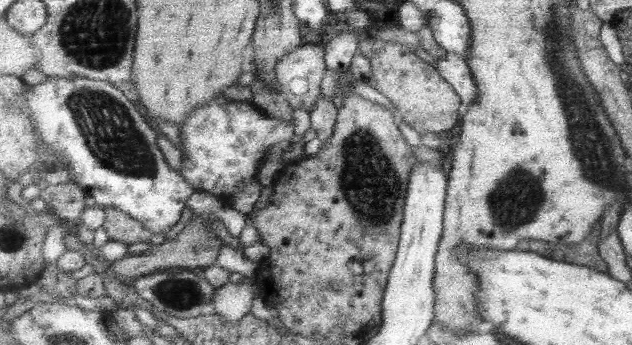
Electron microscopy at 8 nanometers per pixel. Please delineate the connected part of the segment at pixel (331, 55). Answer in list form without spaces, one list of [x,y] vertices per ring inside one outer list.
[[[341,32],[336,38],[333,38],[326,46],[327,65],[329,70],[336,72],[345,72],[351,65],[353,59],[360,53],[359,32]]]

